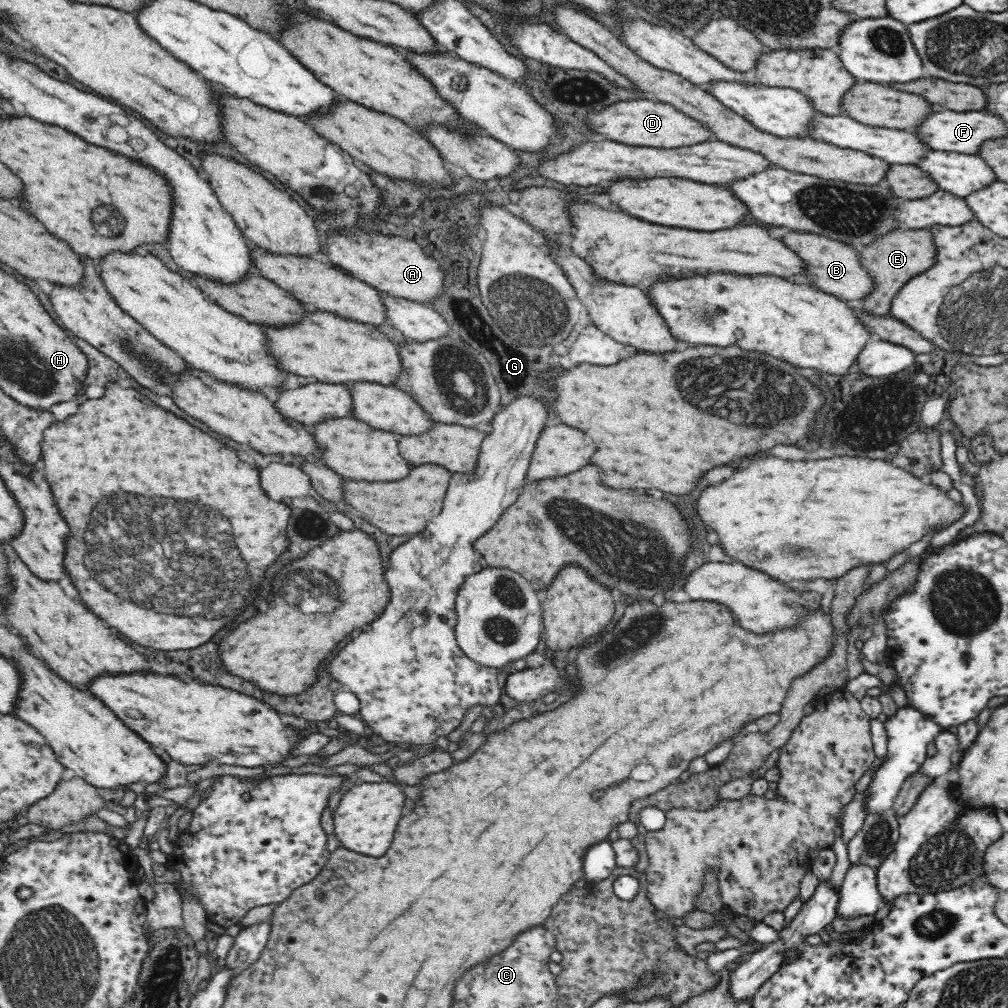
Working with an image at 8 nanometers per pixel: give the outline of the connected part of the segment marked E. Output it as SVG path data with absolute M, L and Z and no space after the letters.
M900 228L877 238L871 245L862 248L862 266L874 279L873 293L858 303L862 310L876 315L888 315L894 297L916 275L925 273L936 264L937 248L933 232L928 229Z

